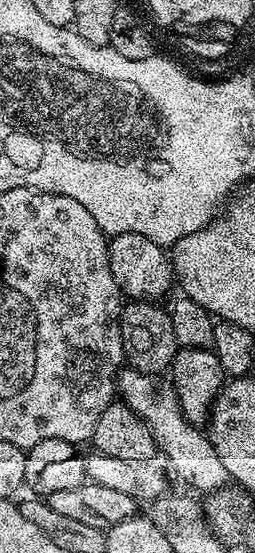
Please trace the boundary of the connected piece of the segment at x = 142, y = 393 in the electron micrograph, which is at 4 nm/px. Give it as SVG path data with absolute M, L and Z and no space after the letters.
M130 367L120 372L117 378L117 393L123 404L128 405L145 422L149 431L153 431L158 452L164 453L175 464L176 475L185 484L192 485L187 487L192 490L200 489L200 494L203 495L224 488L225 481L220 476L221 459L217 459L217 451L213 451L211 438L202 428L192 425L185 419L170 380L144 377L145 374L141 371Z

